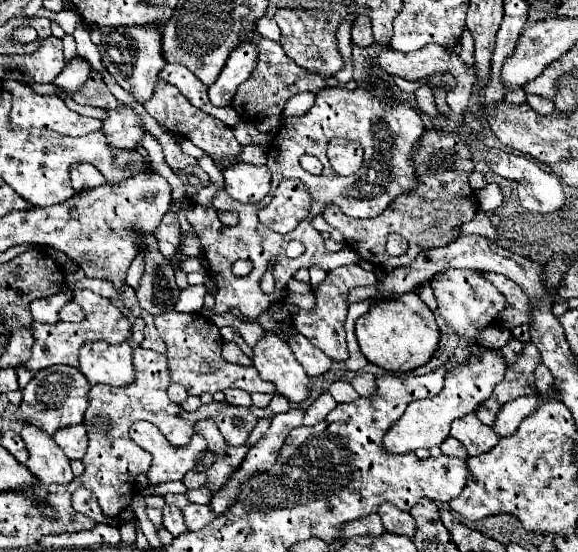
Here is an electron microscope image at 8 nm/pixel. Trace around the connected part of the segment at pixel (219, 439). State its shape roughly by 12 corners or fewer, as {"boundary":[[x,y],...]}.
{"boundary":[[214,421],[196,423],[214,461],[192,469],[182,483],[188,489],[224,489],[240,469],[248,445],[232,447]]}

